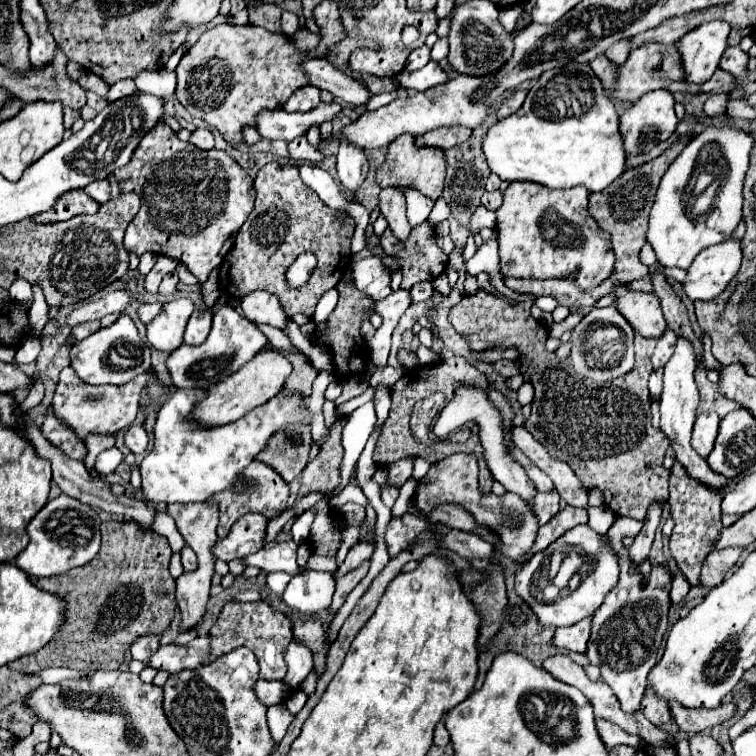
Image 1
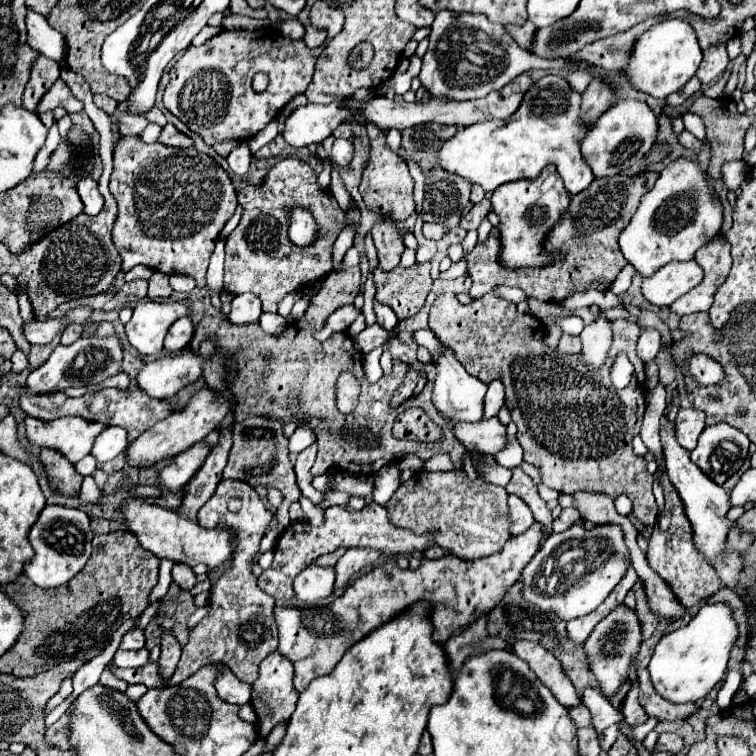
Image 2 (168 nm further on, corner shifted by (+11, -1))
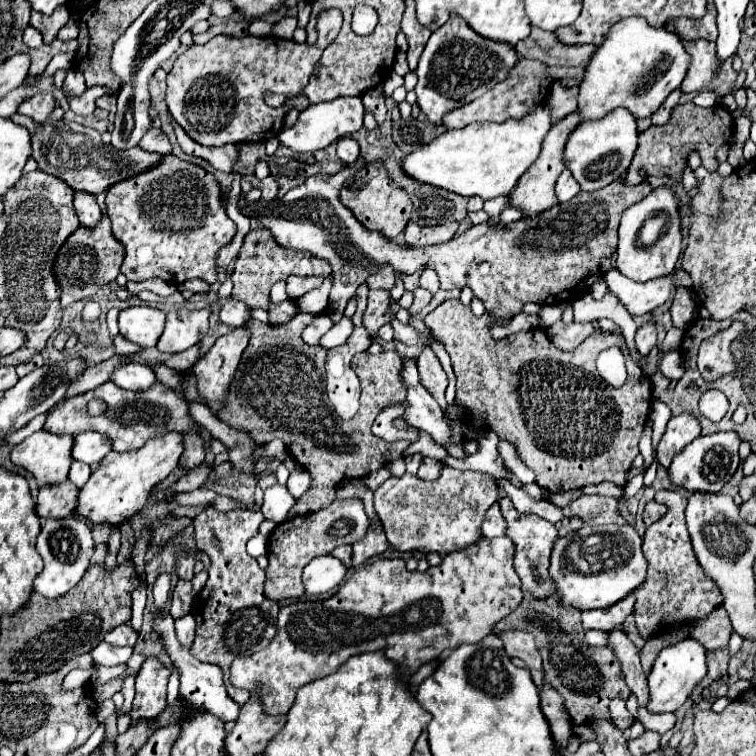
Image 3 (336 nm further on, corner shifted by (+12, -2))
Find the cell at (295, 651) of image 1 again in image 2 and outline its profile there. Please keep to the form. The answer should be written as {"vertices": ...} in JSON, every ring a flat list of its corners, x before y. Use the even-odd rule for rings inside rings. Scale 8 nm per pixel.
{"vertices":[[279,652,269,654,263,662,261,662,261,670,259,670,259,678,253,684,255,692,251,698,251,704,257,712,257,730,259,736,267,736,271,732,271,728,279,722,285,722,291,718,299,692,293,686,293,664]]}

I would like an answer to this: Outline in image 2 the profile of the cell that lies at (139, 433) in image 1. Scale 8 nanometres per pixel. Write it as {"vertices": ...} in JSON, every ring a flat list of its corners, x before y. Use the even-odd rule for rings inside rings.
{"vertices":[[107,426,95,440,95,446,91,454,97,458,97,462,113,460,117,454,125,452,127,448,127,430,121,426]]}

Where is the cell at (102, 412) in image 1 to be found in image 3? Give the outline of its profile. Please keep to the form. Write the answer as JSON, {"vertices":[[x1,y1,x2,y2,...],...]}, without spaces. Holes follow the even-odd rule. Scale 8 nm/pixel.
{"vertices":[[38,431,26,437,20,445,12,449,12,463,30,471,38,487,50,487,66,481,72,463,72,443,70,435,52,435,48,431]]}

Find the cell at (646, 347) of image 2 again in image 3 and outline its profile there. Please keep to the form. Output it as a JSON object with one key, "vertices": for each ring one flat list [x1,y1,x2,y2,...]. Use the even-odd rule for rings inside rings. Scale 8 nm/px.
{"vertices":[[648,321,636,331,636,347,640,355,648,355,654,345,656,345,656,327,652,321]]}

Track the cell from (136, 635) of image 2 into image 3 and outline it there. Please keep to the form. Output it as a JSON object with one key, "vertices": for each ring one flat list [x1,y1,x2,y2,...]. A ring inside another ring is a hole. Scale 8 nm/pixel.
{"vertices":[[122,623,120,627,114,627,108,635,104,635,104,641,116,647,132,647,136,639,138,639,138,633,128,623]]}

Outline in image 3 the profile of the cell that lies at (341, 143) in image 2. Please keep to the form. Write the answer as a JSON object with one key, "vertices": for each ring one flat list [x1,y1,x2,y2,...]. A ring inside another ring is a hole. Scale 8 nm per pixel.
{"vertices":[[352,137,338,139,338,157,342,163,346,163,346,165,354,163,358,159,358,155,360,155,360,145,356,139,352,139]]}

